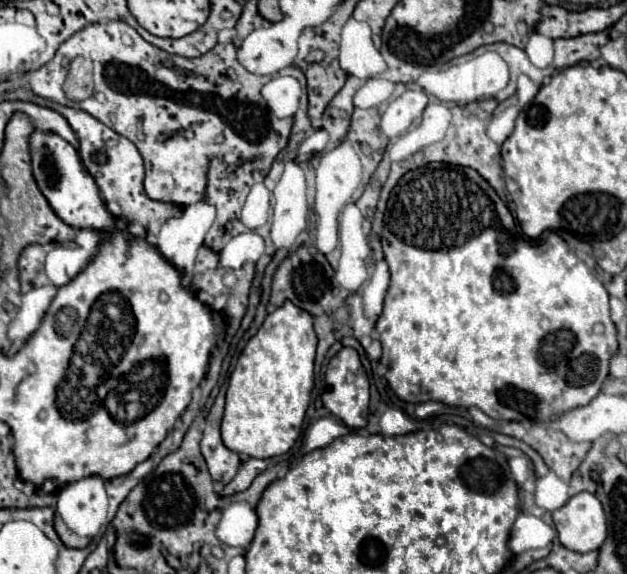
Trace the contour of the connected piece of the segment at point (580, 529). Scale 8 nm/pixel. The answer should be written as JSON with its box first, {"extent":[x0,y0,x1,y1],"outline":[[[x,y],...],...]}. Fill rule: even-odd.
{"extent":[552,492,606,552],"outline":[[[580,492],[580,494],[572,496],[562,508],[552,512],[552,520],[558,530],[560,544],[566,546],[568,550],[574,550],[574,552],[598,550],[606,540],[606,516],[604,516],[602,504],[590,492]]]}

